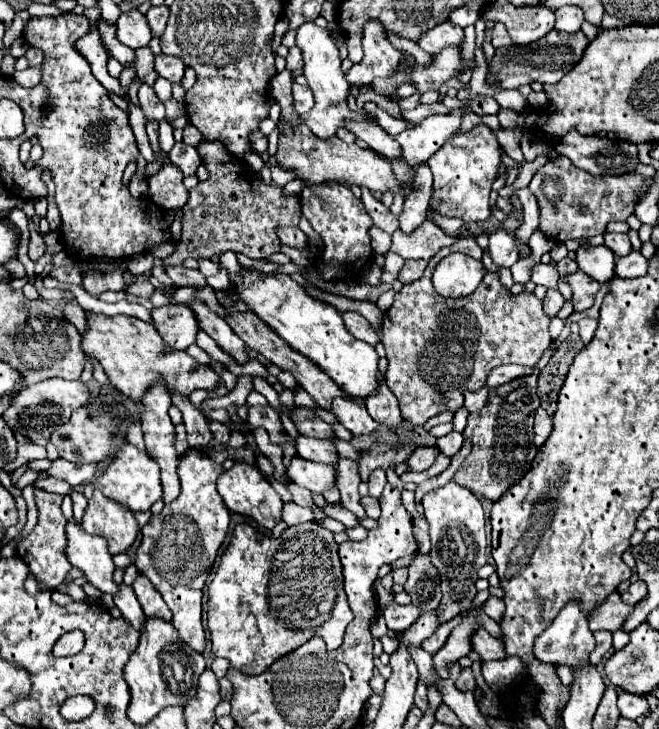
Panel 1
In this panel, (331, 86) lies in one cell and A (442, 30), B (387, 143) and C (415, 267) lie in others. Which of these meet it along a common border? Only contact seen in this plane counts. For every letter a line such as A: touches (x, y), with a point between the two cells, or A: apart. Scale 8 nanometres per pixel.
A: apart
B: touches (359, 120)
C: apart

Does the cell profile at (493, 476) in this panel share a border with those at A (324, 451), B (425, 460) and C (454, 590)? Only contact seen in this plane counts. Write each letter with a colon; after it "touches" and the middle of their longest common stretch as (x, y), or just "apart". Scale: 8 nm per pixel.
A: apart
B: apart
C: touches (464, 486)

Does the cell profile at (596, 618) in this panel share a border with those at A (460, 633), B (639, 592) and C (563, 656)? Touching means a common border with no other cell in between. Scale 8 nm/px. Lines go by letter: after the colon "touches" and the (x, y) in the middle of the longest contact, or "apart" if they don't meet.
A: apart
B: touches (624, 601)
C: touches (588, 624)

